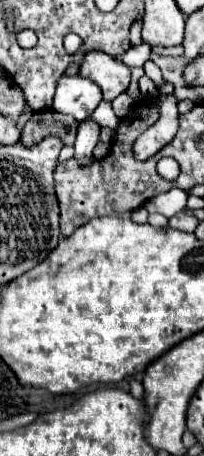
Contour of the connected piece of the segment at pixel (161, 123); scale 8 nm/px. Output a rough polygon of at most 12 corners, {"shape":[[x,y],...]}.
{"shape":[[177,98],[151,100],[159,118],[137,138],[133,152],[147,160],[177,132]]}

